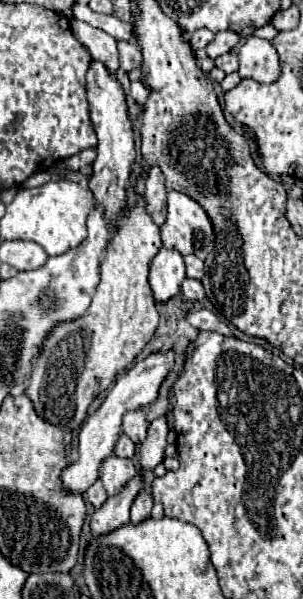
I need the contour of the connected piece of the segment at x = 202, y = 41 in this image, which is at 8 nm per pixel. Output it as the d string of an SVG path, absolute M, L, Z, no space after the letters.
M197 29L197 31L191 35L191 45L193 45L195 49L205 49L213 39L215 39L215 33L211 33L209 29Z

